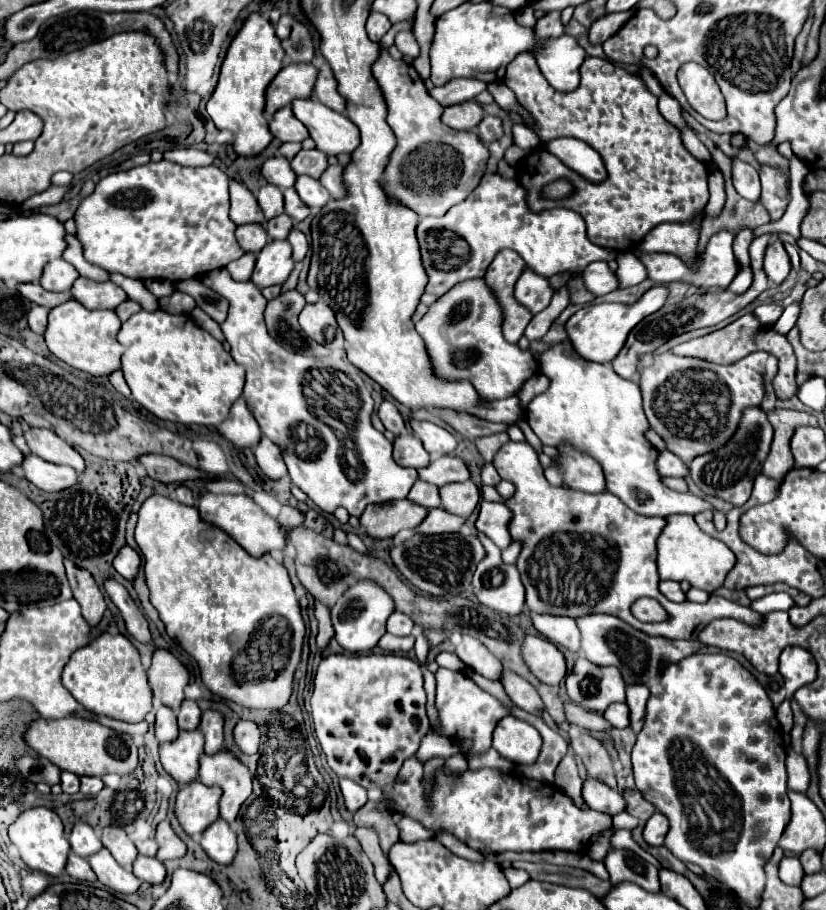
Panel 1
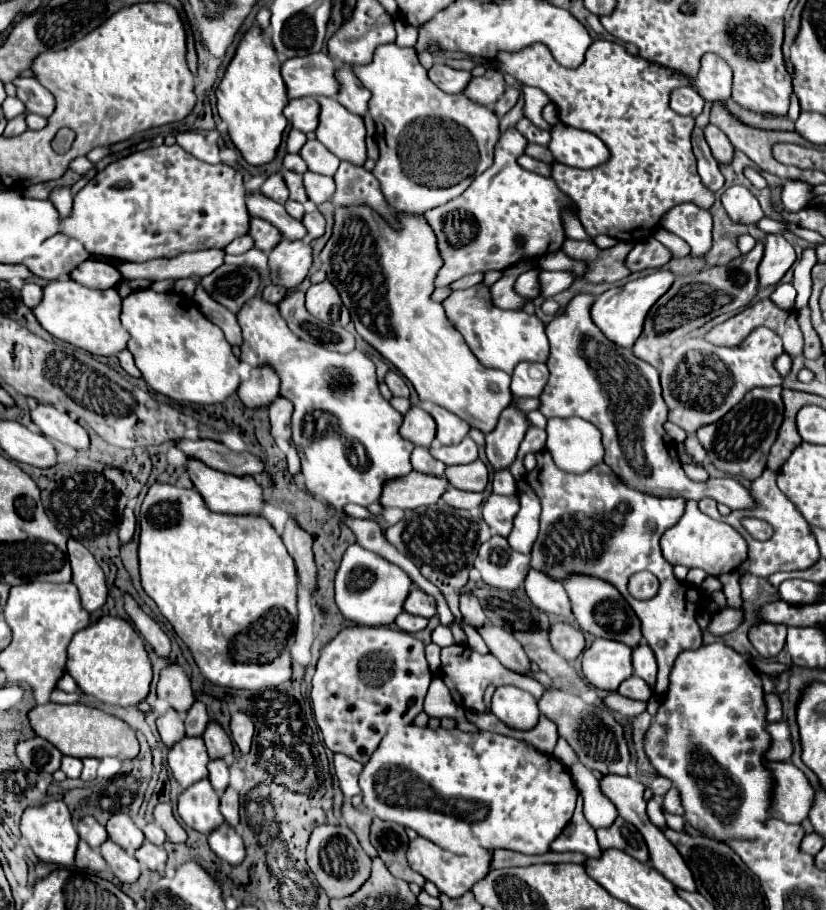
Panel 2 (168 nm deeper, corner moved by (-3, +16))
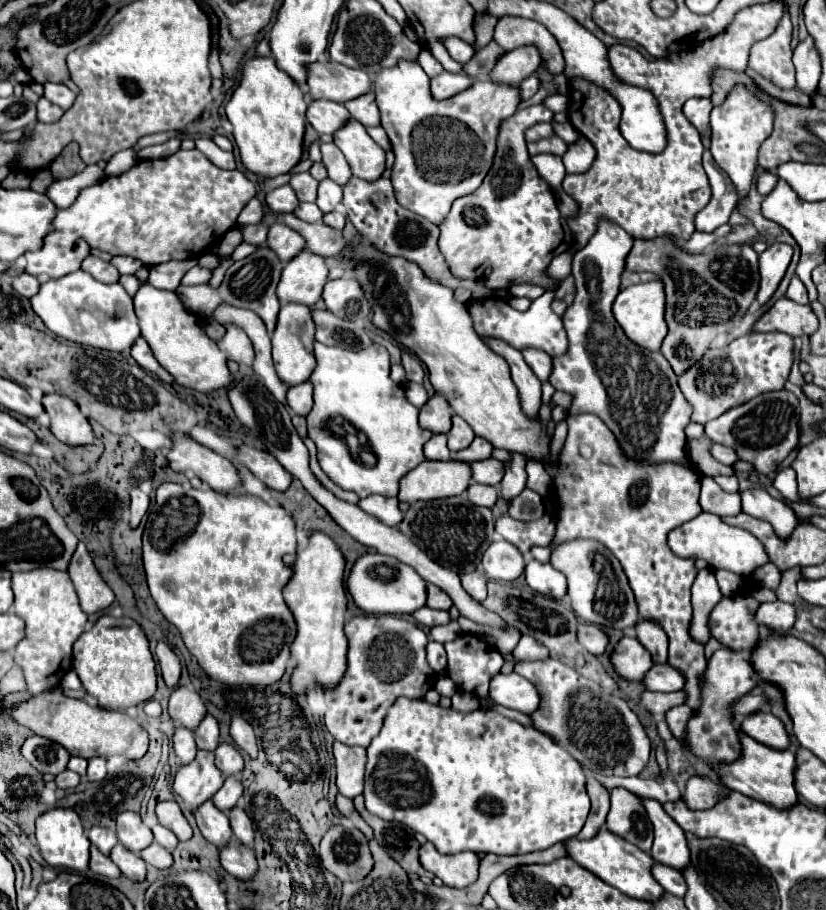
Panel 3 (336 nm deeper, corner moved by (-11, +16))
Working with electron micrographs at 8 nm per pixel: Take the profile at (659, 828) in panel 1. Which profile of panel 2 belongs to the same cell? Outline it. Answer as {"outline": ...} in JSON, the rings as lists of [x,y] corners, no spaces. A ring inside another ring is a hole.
{"outline":[[[670,788],[668,794],[664,796],[664,808],[672,814],[684,814],[684,808],[682,808],[682,800],[680,800],[680,792],[678,788]]]}

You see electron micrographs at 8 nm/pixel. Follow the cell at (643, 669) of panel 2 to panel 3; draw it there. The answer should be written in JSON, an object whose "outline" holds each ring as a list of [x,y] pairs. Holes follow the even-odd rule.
{"outline":[[[640,620],[640,624],[634,630],[640,644],[652,654],[654,664],[666,664],[668,636],[664,634],[664,630],[656,622],[648,622],[648,620]]]}

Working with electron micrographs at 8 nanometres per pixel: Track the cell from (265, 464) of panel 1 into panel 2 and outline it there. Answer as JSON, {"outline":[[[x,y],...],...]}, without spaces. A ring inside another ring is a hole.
{"outline":[[[282,396],[268,406],[268,412],[270,412],[270,432],[272,432],[274,440],[276,440],[276,444],[284,452],[288,452],[288,448],[290,448],[288,440],[290,440],[290,434],[292,434],[292,430],[290,430],[292,410],[294,410],[292,402],[282,398]]]}

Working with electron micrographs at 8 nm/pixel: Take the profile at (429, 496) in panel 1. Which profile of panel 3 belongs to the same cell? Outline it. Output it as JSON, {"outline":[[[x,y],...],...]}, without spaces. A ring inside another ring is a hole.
{"outline":[[[434,434],[424,446],[424,454],[428,460],[448,460],[450,450],[446,446],[446,434]]]}

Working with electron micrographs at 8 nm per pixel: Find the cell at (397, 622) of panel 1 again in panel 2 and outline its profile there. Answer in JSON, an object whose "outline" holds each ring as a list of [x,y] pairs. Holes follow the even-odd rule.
{"outline":[[[412,588],[406,604],[404,604],[404,610],[410,612],[410,614],[418,614],[418,616],[426,616],[426,618],[432,618],[436,614],[436,600],[422,592],[420,588]]]}

